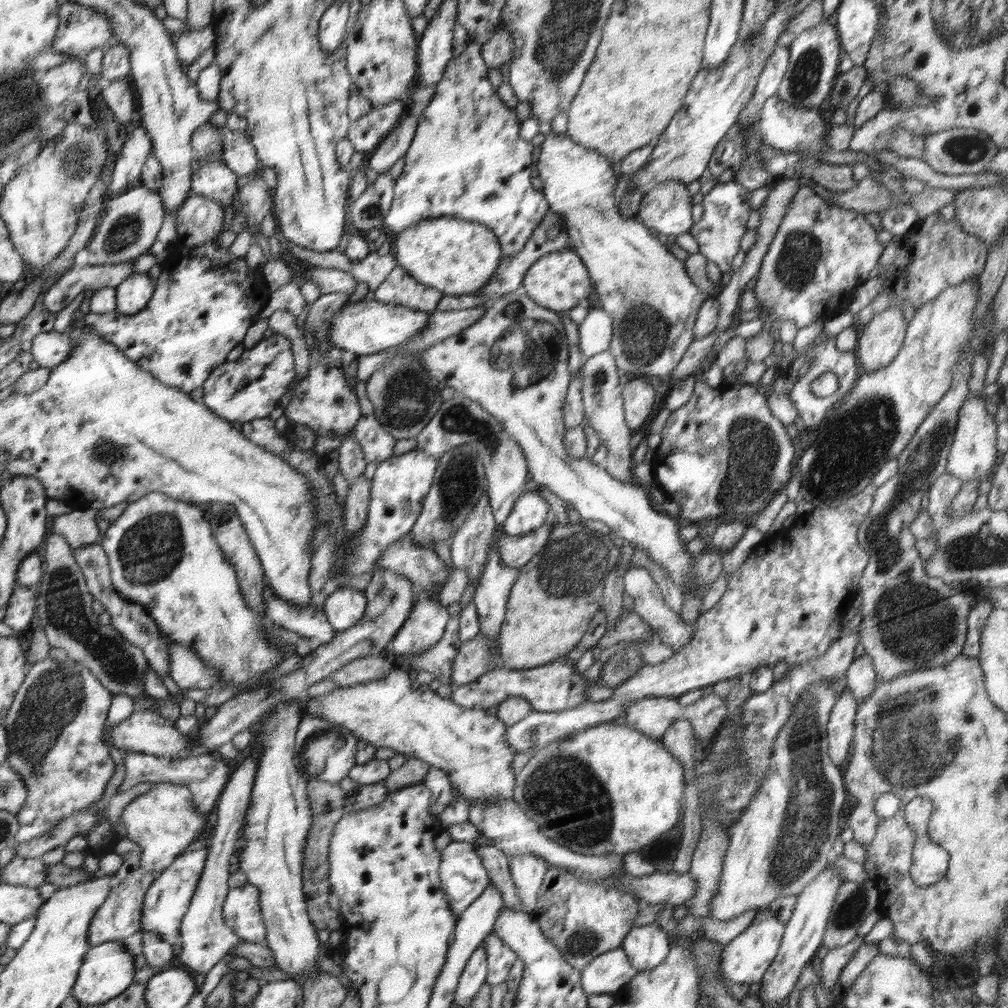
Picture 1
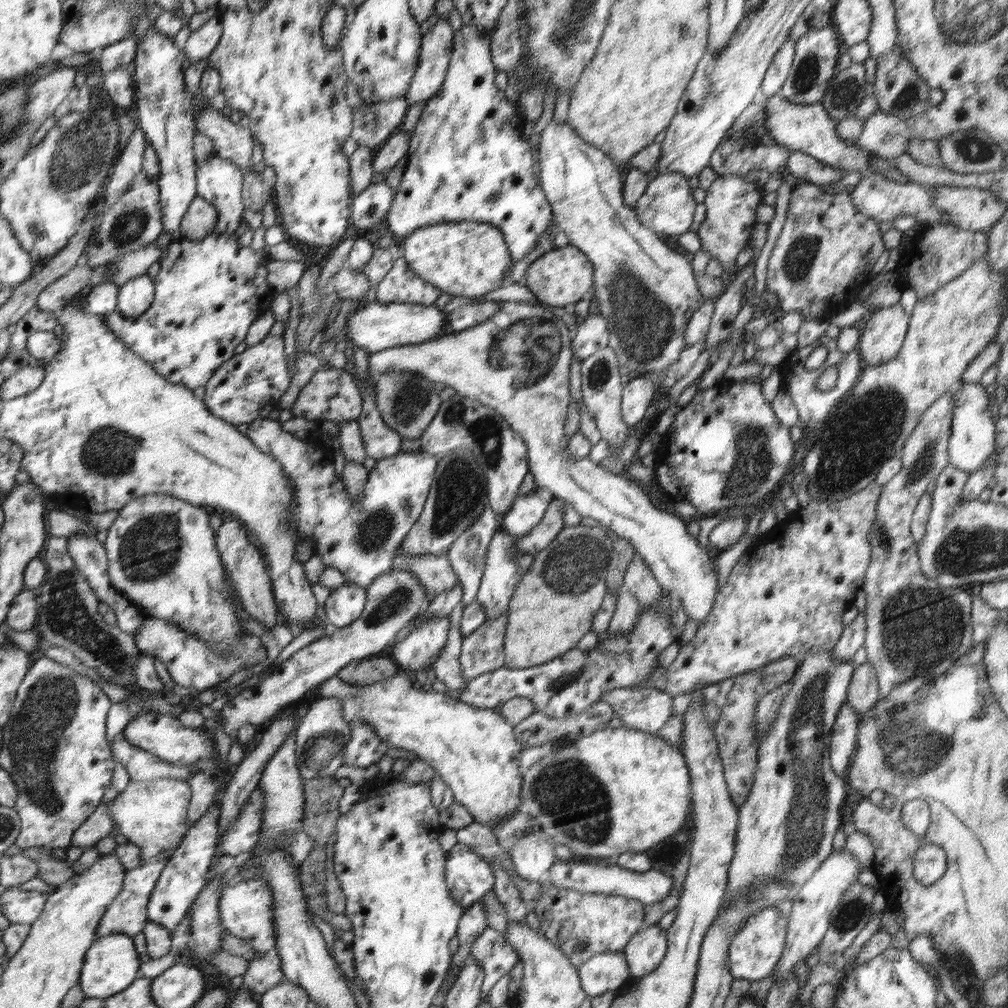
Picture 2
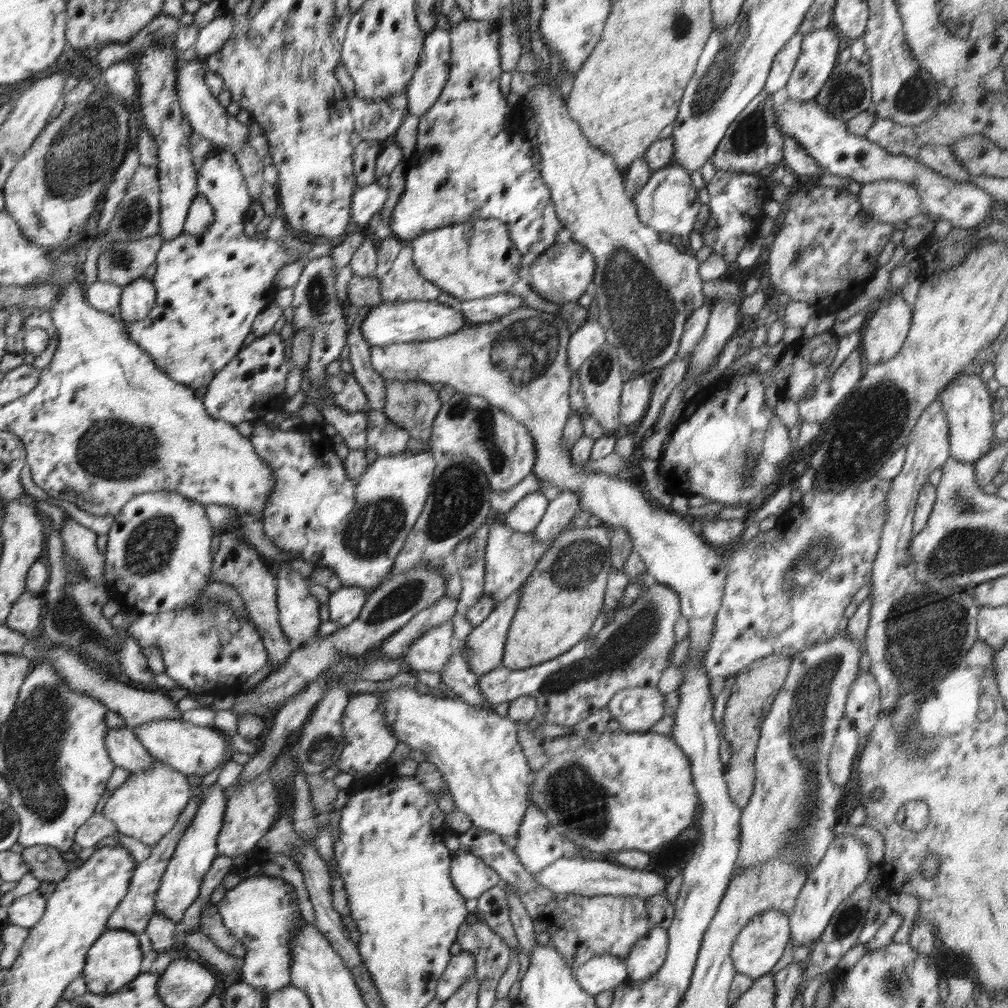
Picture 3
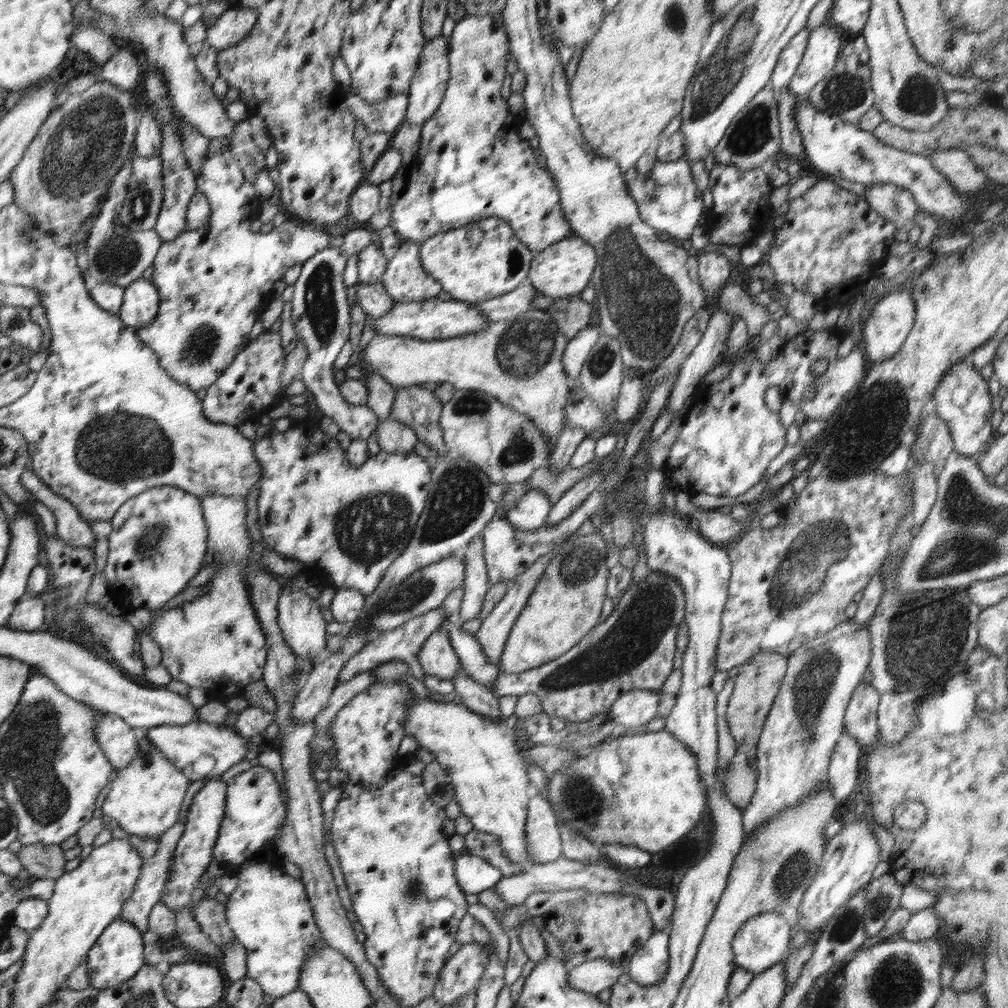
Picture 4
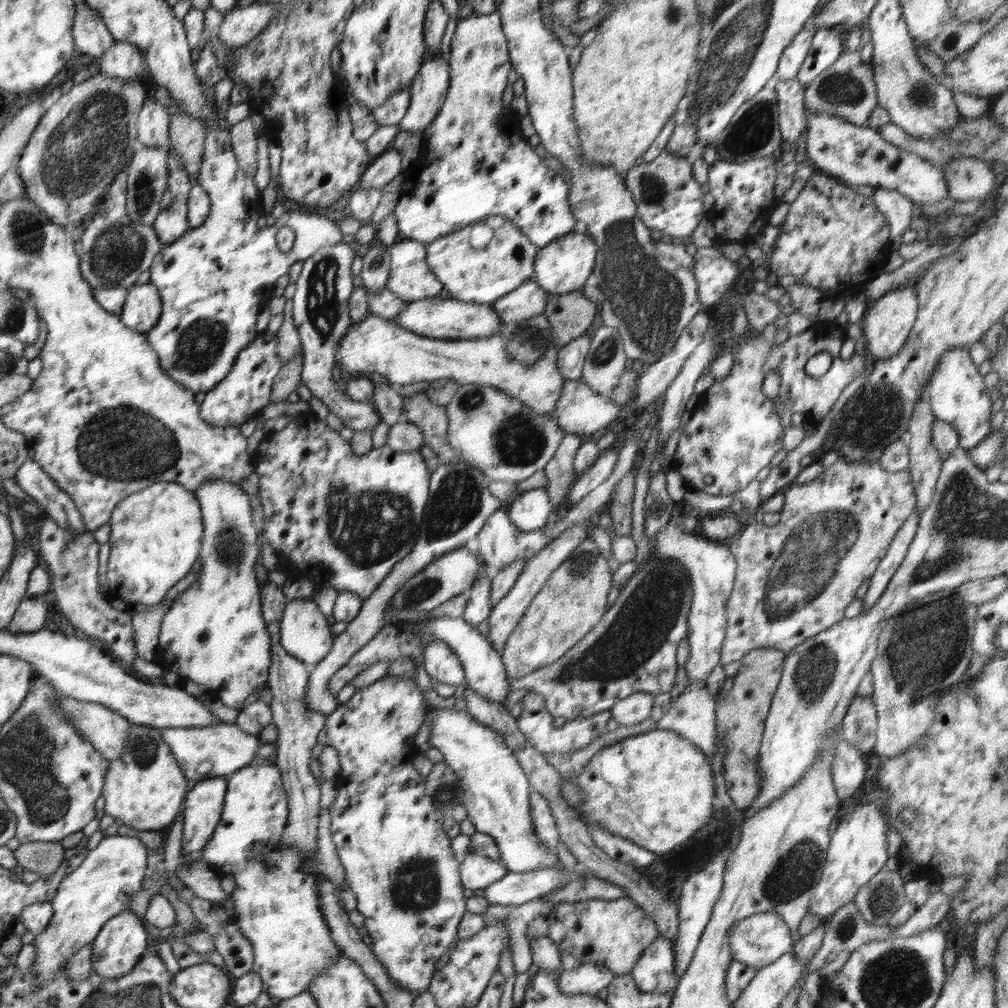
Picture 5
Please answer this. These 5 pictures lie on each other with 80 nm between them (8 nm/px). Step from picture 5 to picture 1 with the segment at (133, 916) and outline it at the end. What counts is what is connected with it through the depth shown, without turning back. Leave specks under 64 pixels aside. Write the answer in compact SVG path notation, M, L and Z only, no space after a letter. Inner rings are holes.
M110 940L87 952L71 994L79 1007L84 1004L89 1006L104 1004L126 991L132 980L134 980L134 956L124 950L124 944L120 940Z

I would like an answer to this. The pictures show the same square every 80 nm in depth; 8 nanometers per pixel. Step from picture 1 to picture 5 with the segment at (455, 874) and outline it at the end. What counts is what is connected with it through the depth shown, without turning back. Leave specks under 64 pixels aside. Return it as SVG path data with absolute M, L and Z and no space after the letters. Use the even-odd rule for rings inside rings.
M474 852L464 857L464 860L459 863L461 885L473 891L490 886L493 882L500 880L508 871L502 861L476 855Z

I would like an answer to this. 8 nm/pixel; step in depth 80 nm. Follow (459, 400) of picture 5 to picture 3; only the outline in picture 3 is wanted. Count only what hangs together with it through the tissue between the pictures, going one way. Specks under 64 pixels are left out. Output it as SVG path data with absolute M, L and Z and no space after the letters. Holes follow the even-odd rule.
M456 392L450 400L444 401L434 420L432 436L426 443L430 451L471 456L487 476L493 492L511 489L535 467L535 440L528 429L501 408L492 406L483 396Z

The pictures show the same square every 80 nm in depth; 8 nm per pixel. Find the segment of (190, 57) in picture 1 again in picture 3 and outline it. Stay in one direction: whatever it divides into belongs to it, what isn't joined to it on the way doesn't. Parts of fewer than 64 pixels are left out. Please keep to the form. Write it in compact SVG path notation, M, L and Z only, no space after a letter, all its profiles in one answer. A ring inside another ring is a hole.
M225 12L201 28L193 44L197 60L207 58L220 50L220 47L228 40L232 27L233 18Z

